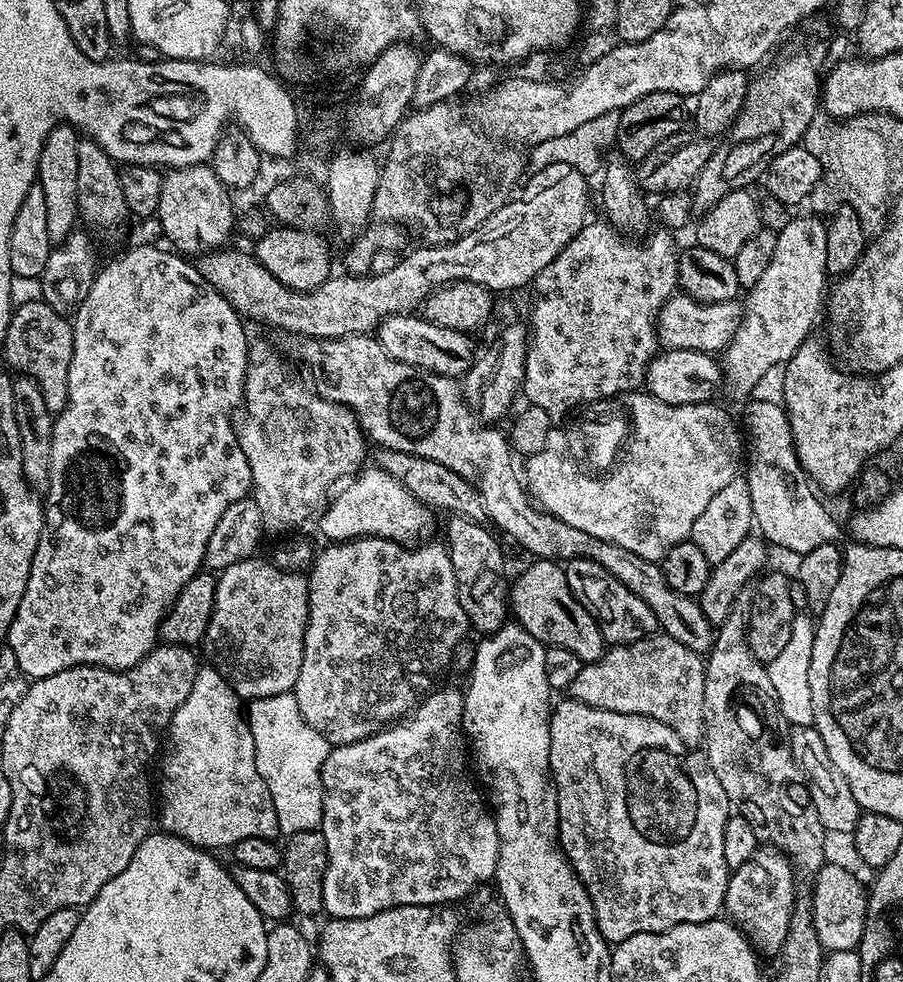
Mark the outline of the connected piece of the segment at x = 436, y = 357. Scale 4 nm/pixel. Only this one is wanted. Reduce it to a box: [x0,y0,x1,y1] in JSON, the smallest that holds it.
[374,314,474,377]

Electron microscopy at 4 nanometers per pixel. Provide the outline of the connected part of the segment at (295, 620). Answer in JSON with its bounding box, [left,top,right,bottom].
[202,559,308,702]

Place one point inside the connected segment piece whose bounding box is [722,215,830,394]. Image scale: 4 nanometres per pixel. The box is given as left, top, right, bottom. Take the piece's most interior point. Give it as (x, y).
(781, 307)

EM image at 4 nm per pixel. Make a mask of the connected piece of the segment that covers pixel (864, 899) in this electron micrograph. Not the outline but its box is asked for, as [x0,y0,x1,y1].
[811,862,870,952]

